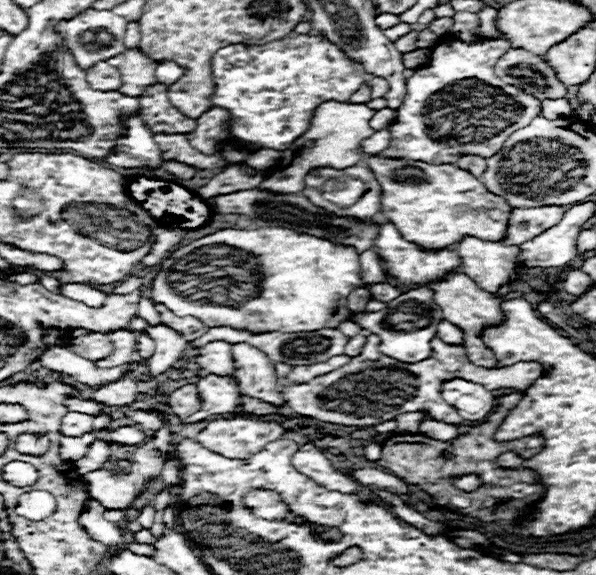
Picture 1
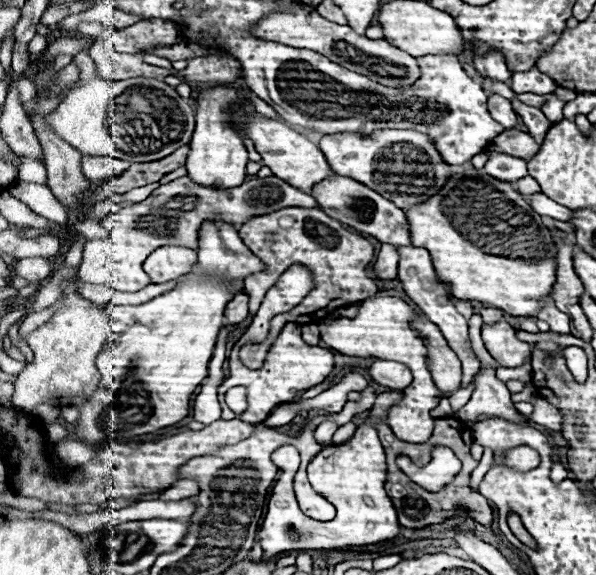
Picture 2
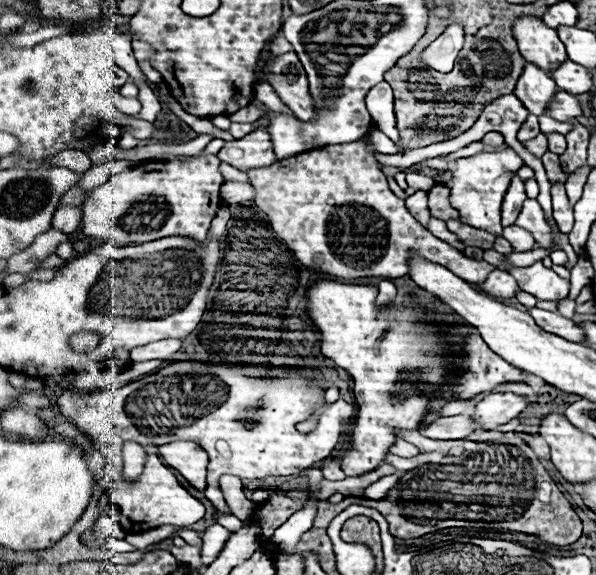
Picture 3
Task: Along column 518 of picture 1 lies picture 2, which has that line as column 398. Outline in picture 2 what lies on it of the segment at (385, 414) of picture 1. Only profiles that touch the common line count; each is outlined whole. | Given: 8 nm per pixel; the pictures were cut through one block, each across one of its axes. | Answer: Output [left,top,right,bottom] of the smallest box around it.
[369,360,412,390]

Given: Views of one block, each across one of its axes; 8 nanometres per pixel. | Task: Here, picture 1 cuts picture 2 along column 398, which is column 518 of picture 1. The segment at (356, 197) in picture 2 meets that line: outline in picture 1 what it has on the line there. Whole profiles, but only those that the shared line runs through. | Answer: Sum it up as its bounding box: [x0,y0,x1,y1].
[502,206,564,244]

